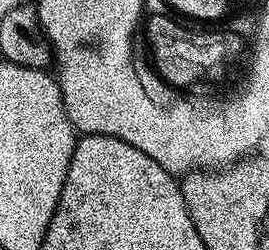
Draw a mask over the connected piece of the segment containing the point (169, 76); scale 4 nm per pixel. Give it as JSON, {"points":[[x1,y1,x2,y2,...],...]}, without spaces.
{"points":[[153,16,144,21,143,36,145,44,153,55,151,68,170,87,178,90,189,90,196,80,201,80,212,68,221,68,224,64,233,64,241,55,246,55,247,40,237,32,225,28,216,32,213,26,191,26,180,19,169,16]]}

